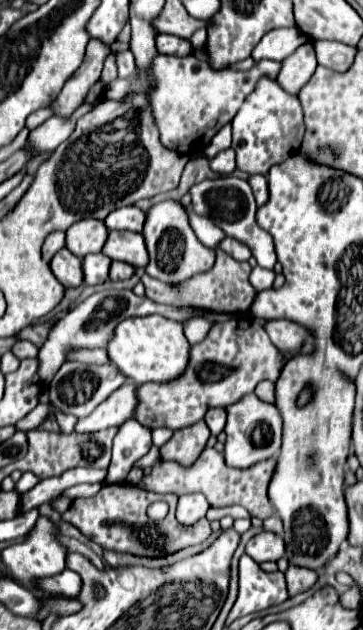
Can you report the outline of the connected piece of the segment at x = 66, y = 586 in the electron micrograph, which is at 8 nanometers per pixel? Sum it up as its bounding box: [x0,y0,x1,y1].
[60,569,80,597]

